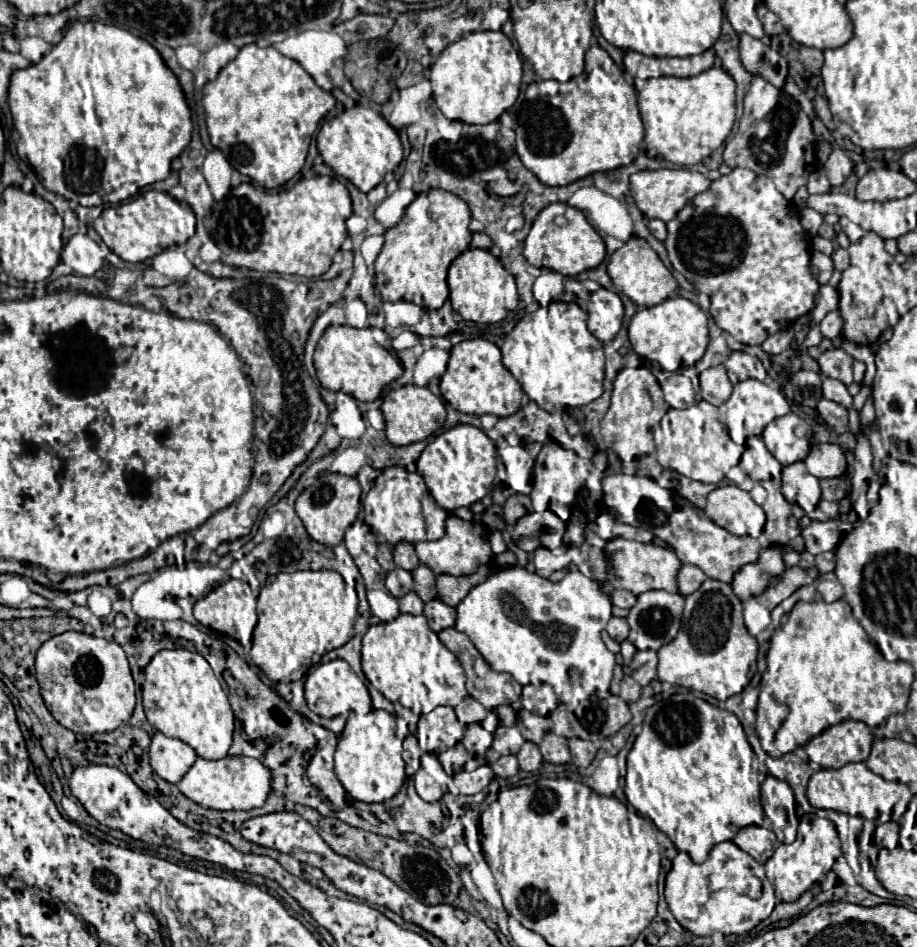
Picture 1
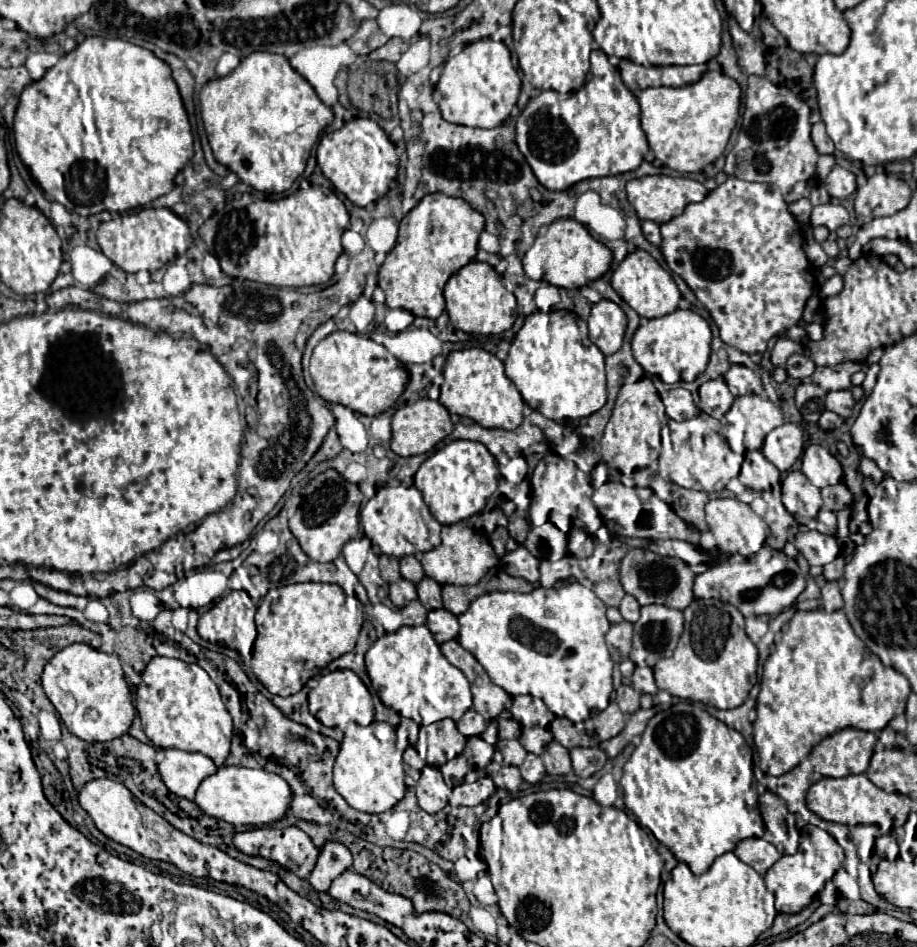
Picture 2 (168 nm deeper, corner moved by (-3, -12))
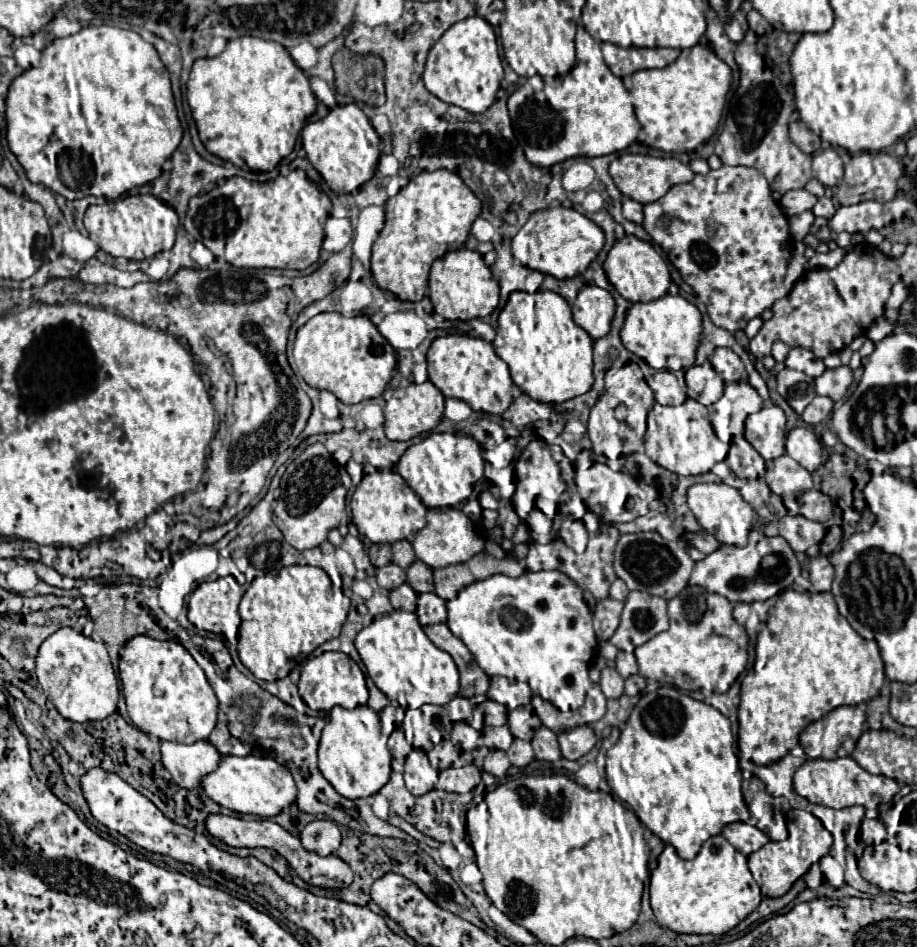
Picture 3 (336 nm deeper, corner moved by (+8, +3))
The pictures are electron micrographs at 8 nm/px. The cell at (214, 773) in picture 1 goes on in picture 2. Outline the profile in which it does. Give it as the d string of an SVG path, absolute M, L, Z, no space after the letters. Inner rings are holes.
M221 766L221 768L217 768L215 774L207 776L201 782L201 786L199 786L193 802L207 816L225 820L229 824L235 824L235 826L263 826L263 824L275 822L275 820L279 820L279 818L285 816L285 812L289 808L289 802L291 802L291 788L289 788L289 784L281 776L271 774L267 770L251 770L251 768L243 768L243 766Z

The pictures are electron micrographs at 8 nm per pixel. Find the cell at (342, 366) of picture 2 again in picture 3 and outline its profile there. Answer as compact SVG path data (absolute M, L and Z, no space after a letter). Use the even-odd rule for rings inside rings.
M320 313L312 317L298 329L292 353L298 373L310 387L326 389L348 405L380 397L396 373L396 351L366 315L348 319L340 313Z

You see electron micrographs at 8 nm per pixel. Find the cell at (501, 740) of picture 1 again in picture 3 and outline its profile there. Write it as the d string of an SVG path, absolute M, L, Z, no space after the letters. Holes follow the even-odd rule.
M502 725L502 727L484 727L482 737L484 737L484 745L488 749L500 749L500 751L506 751L514 741L514 737L512 737L512 733L506 725Z

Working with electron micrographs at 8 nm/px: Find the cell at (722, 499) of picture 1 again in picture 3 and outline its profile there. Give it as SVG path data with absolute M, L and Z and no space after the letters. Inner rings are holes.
M696 483L688 489L688 507L694 513L696 521L712 533L720 543L726 545L740 545L744 547L746 541L746 531L750 533L754 523L758 521L756 511L742 499L738 489L728 487L724 483Z

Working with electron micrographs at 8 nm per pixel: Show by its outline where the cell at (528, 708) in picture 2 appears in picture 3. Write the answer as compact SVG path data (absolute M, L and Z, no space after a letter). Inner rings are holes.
M490 677L490 687L486 693L488 699L506 705L508 709L516 707L528 707L532 699L532 691L528 683L520 681L508 681L506 677Z

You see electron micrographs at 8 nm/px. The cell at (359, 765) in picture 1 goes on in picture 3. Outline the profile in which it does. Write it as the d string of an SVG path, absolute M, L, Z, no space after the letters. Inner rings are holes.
M334 707L318 745L318 769L328 783L346 799L358 799L378 793L390 777L392 755L386 747L386 737L380 731L380 717L370 707L344 709Z

